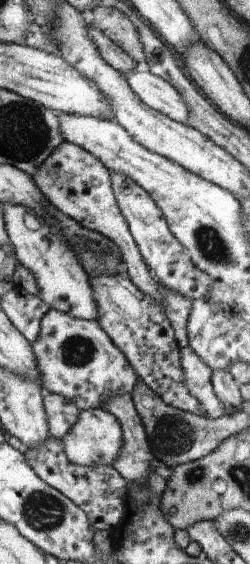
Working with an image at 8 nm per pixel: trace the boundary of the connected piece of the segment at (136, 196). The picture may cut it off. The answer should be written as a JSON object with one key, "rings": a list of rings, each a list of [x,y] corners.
{"rings":[[[111,172],[110,178],[111,187],[121,213],[128,223],[145,263],[157,281],[194,301],[204,298],[210,292],[213,283],[212,277],[193,263],[187,248],[180,244],[180,241],[172,234],[164,213],[154,202],[150,193],[122,173]]]}

